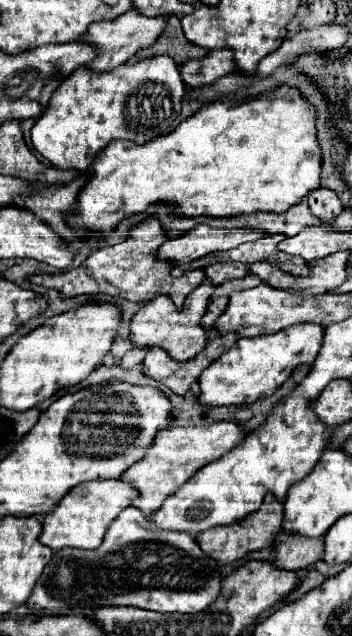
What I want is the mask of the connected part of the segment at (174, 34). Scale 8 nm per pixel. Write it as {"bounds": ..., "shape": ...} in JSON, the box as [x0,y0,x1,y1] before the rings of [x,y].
{"bounds":[127,16,207,64],"shape":[[[169,16],[167,18],[167,26],[165,30],[161,32],[161,36],[157,38],[157,42],[149,48],[141,48],[135,56],[131,56],[127,62],[129,64],[135,64],[139,62],[141,58],[145,56],[159,56],[159,54],[167,54],[171,56],[177,64],[183,64],[187,60],[197,60],[197,58],[203,58],[207,54],[205,48],[201,46],[195,46],[191,42],[187,42],[187,38],[183,36],[183,30],[181,30],[181,24],[179,24],[179,18],[177,16]]]}

